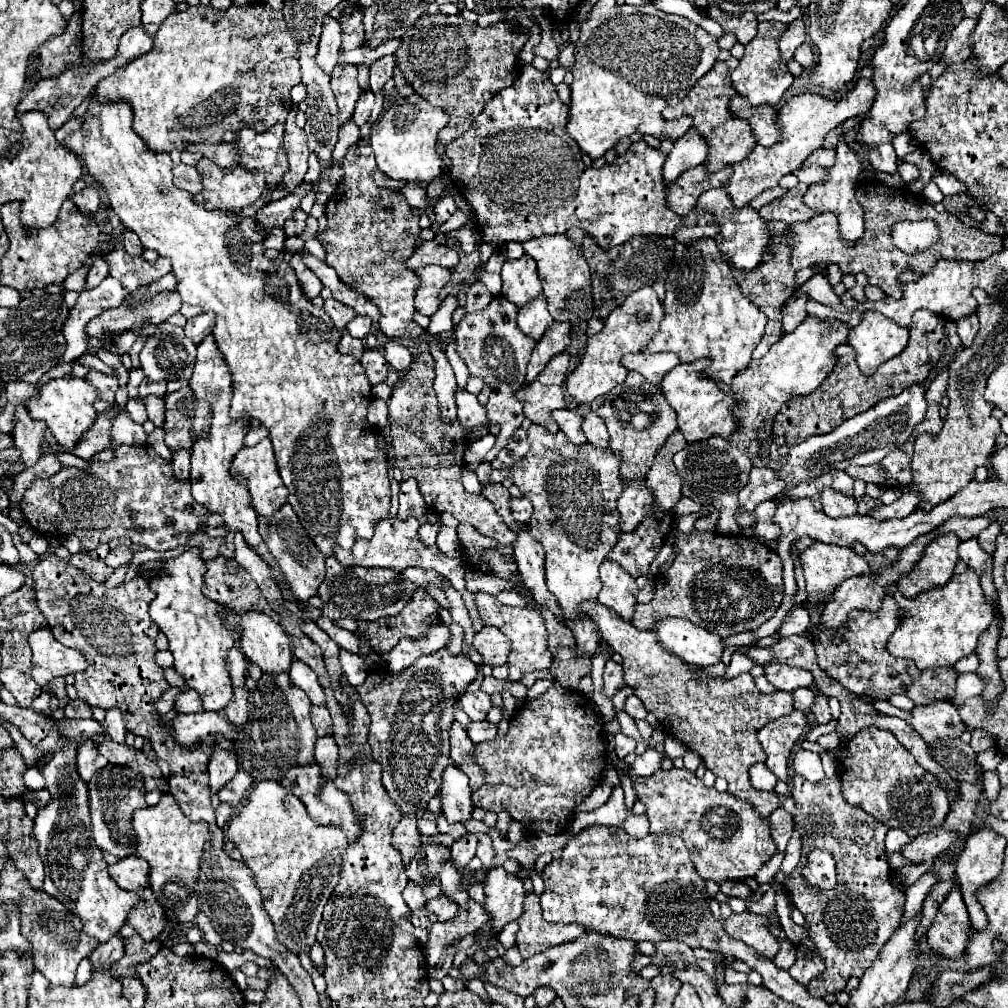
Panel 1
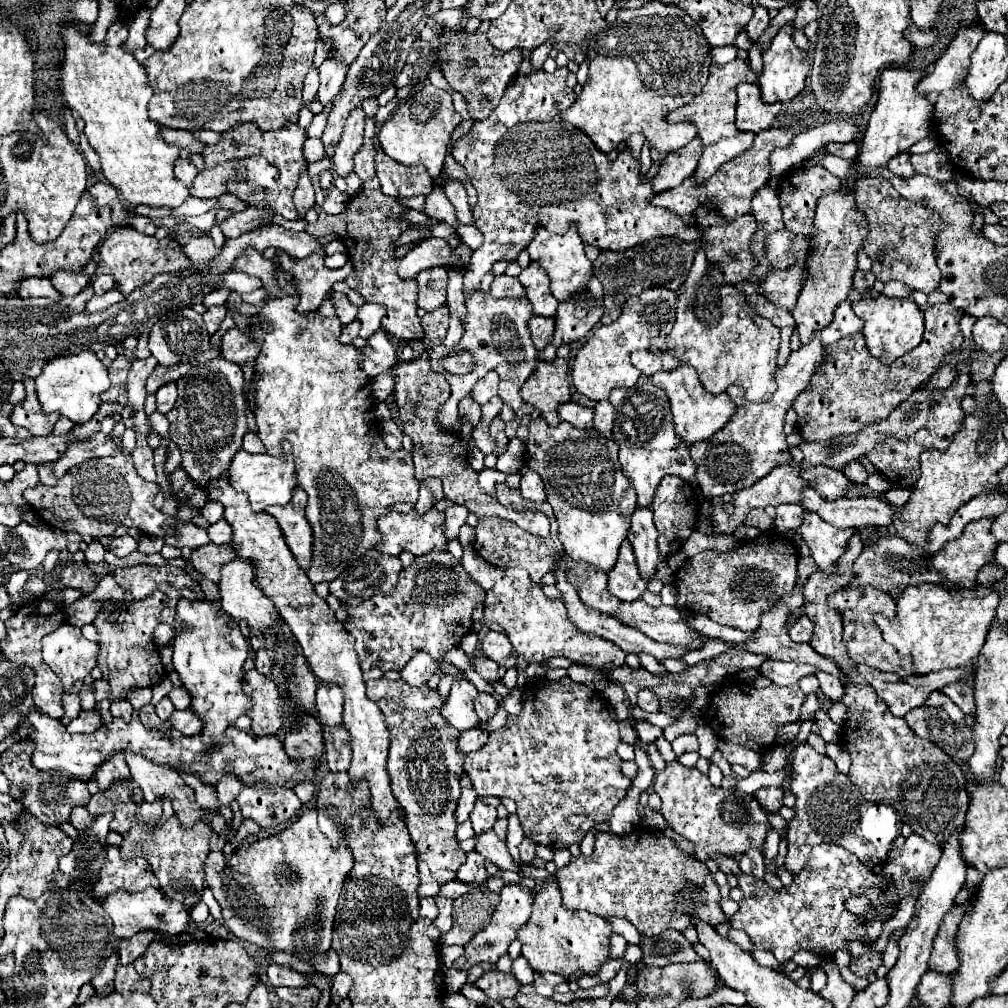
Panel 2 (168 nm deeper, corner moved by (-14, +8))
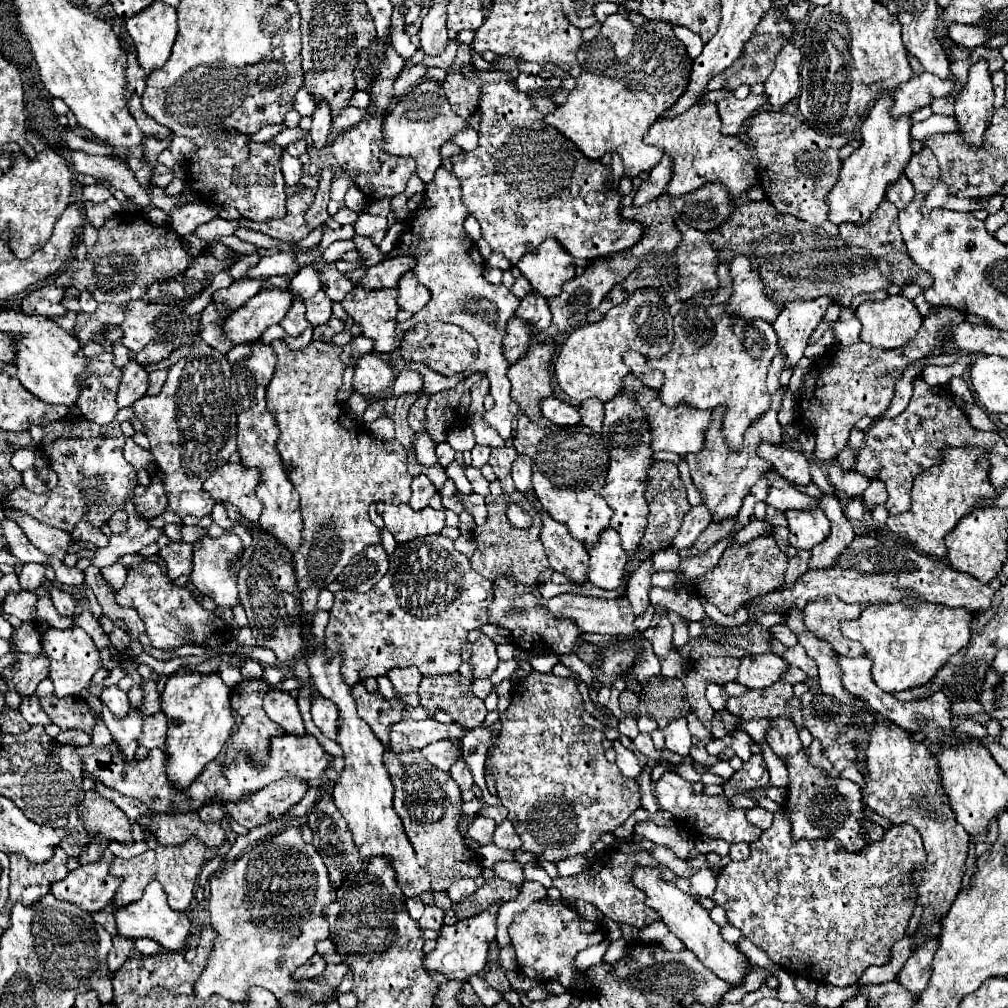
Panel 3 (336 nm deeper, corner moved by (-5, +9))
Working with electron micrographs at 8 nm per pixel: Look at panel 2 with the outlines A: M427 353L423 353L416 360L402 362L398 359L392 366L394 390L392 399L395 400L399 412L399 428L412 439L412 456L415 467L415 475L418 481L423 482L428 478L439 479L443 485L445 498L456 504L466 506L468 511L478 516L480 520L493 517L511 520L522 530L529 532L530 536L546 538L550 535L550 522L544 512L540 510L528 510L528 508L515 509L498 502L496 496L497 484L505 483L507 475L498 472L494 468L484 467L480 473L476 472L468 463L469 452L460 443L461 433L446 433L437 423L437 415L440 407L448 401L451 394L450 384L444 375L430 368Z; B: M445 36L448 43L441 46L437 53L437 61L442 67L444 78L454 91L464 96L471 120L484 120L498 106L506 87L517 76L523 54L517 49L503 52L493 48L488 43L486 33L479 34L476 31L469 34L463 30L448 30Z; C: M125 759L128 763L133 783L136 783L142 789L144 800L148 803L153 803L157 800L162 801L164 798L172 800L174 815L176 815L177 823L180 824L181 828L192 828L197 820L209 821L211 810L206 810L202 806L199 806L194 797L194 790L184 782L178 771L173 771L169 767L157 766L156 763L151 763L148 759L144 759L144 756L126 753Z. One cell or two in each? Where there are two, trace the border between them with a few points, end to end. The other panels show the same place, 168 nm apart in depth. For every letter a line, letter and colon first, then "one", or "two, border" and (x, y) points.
A: two, border (478, 472), (477, 483), (479, 487), (494, 497)
B: one
C: one

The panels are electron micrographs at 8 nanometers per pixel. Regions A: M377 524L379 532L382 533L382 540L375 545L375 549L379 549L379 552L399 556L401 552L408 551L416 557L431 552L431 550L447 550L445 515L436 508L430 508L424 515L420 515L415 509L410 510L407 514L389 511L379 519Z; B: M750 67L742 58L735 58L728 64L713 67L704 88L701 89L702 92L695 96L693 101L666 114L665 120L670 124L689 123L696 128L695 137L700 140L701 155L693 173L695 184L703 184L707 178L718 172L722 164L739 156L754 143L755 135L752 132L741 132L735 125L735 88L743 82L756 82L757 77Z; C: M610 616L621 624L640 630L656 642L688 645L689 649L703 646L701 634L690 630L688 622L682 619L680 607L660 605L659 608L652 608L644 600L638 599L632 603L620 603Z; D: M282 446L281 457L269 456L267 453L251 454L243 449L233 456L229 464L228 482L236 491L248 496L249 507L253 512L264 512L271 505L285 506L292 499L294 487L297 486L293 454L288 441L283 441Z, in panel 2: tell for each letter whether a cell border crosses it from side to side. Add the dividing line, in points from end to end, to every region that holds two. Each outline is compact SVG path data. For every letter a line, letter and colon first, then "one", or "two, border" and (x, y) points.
A: one
B: one
C: one
D: one

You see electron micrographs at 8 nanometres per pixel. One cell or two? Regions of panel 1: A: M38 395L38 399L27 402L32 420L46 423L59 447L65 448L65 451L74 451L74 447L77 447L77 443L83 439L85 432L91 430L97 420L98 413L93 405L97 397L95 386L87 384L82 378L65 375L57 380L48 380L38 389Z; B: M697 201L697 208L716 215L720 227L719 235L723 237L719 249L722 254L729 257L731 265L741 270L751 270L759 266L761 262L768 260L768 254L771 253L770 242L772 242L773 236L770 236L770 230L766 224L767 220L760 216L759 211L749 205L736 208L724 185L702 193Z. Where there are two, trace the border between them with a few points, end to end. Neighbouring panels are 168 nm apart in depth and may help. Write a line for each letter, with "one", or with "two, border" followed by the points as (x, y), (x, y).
A: one
B: one

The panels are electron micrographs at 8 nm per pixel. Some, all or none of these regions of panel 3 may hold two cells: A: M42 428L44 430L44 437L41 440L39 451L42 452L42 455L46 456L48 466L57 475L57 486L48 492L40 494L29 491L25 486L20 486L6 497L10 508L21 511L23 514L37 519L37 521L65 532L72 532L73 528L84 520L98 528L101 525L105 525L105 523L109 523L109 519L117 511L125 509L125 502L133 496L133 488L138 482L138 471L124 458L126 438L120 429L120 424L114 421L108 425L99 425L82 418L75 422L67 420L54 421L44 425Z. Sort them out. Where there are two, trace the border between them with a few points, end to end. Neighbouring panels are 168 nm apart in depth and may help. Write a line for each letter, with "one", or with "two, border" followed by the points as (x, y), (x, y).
A: one

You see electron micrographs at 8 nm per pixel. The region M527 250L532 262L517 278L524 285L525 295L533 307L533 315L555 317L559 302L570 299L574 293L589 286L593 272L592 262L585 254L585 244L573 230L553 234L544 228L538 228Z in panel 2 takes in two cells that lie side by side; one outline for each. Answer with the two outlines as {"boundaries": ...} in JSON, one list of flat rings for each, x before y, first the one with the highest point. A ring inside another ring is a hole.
{"boundaries":[[[538,228,536,236,528,245,528,254,532,261,536,261,548,274,550,293,557,302,568,300,574,293,581,292,589,286,593,272,592,262,585,254,585,244,577,236,577,232,570,230,564,234,553,234,544,228]],[[532,261,517,276,524,285,525,295,533,307,533,315,555,317,558,303,550,293,548,274,536,261]]]}

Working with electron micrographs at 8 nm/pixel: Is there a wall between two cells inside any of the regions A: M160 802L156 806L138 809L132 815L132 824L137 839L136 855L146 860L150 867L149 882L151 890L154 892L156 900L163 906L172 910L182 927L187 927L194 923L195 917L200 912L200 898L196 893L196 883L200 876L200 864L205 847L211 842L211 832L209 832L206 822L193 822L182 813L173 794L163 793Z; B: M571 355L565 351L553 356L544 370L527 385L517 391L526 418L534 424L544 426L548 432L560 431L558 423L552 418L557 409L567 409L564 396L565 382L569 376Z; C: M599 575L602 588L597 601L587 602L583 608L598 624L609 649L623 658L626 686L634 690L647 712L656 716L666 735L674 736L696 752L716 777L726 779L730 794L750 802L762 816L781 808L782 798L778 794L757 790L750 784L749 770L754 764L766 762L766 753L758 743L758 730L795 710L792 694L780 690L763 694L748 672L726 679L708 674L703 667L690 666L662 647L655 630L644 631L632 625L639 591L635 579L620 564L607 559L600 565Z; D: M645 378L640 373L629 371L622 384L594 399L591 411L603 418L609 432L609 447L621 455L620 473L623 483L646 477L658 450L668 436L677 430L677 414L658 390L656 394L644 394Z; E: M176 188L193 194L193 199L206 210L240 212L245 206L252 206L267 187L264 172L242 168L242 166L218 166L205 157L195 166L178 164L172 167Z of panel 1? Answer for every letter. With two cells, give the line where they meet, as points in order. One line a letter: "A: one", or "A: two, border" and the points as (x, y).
A: one
B: one
C: two, border (596, 601), (613, 611), (630, 621)
D: one
E: two, border (195, 166), (202, 187), (198, 193), (193, 195)

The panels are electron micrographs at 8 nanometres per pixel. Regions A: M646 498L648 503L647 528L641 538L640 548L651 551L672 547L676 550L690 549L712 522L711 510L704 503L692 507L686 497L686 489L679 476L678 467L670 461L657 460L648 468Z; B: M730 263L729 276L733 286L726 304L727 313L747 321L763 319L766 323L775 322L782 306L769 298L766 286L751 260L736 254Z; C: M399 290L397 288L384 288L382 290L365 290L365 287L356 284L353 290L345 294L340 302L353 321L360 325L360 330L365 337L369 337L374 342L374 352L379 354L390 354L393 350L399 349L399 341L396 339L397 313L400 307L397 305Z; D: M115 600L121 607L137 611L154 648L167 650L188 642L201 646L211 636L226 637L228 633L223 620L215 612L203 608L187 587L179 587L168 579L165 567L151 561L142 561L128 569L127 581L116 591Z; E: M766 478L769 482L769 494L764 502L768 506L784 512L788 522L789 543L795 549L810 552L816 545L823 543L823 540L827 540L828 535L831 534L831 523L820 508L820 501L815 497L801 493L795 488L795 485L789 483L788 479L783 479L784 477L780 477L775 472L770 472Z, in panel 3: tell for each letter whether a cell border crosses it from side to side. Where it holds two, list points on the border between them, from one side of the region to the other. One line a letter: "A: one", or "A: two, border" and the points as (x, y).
A: two, border (691, 506), (683, 515), (681, 524), (671, 539), (672, 545)
B: one
C: one
D: one
E: two, border (819, 508), (809, 510), (790, 508), (784, 512)

